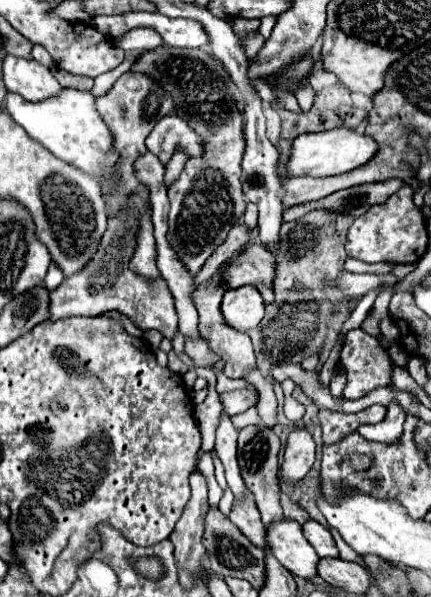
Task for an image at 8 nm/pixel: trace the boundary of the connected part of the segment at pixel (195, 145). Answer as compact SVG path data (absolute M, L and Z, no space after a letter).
M167 114L163 116L155 128L151 130L151 134L147 136L147 148L163 162L167 164L171 154L175 152L175 148L183 144L185 152L200 156L204 149L204 139L199 138L199 134L195 134L195 130L191 132L191 128L187 126L185 120L181 120L177 114Z

